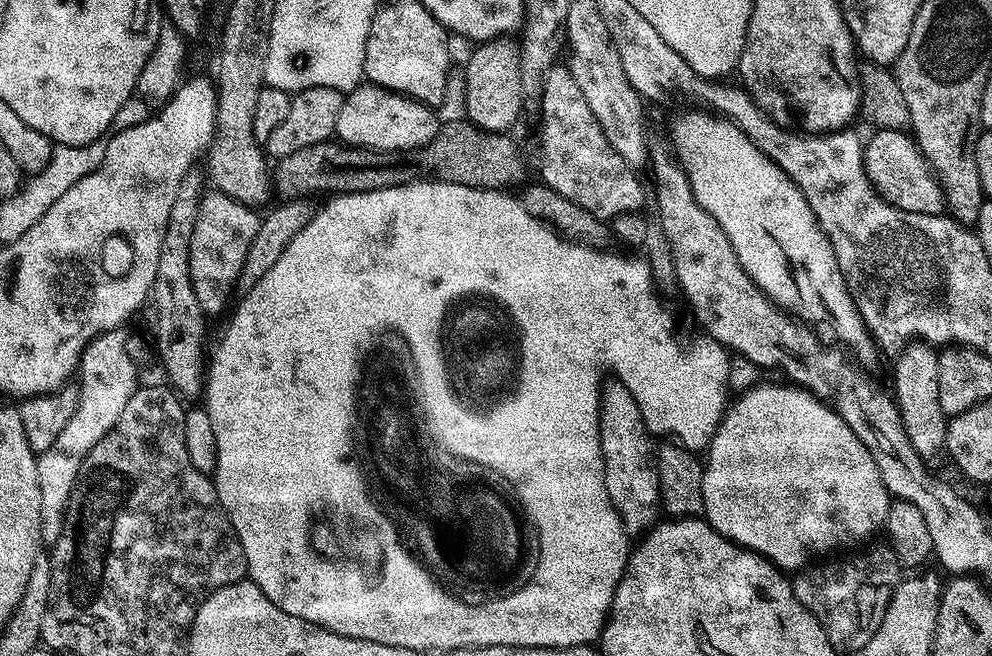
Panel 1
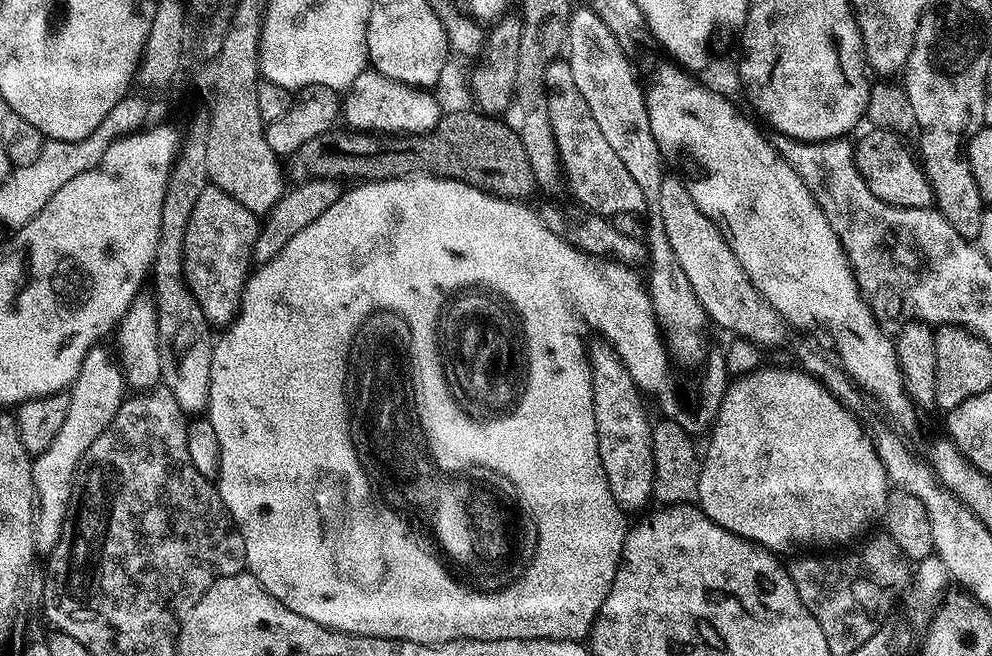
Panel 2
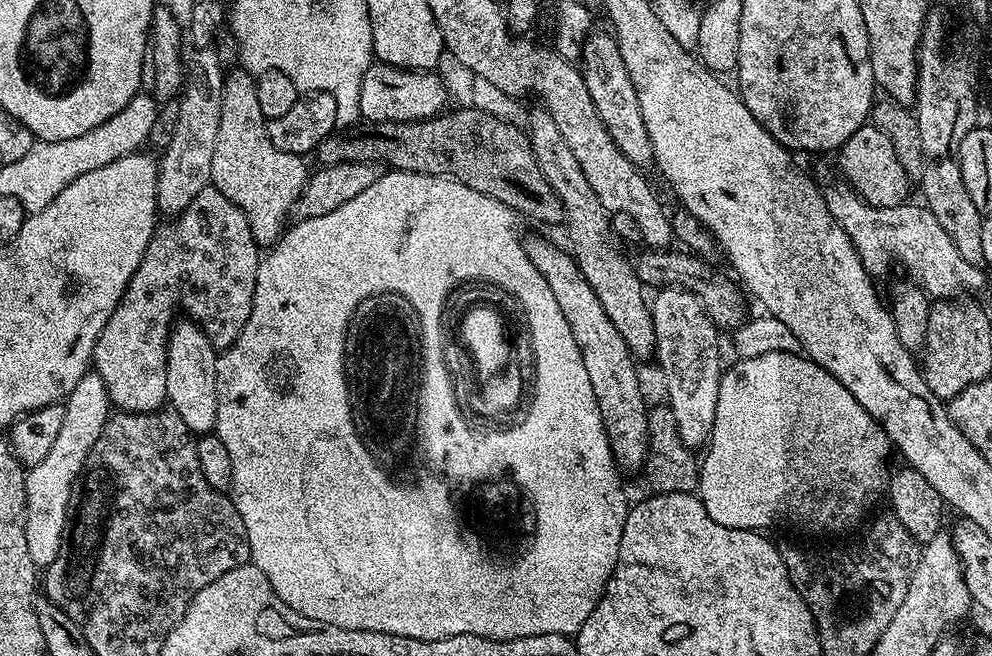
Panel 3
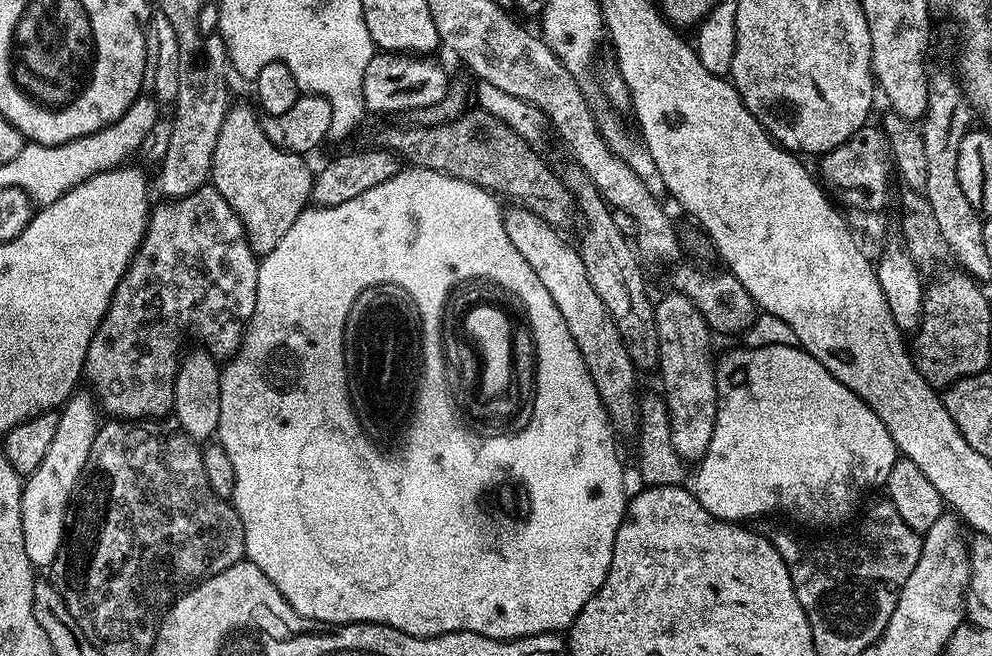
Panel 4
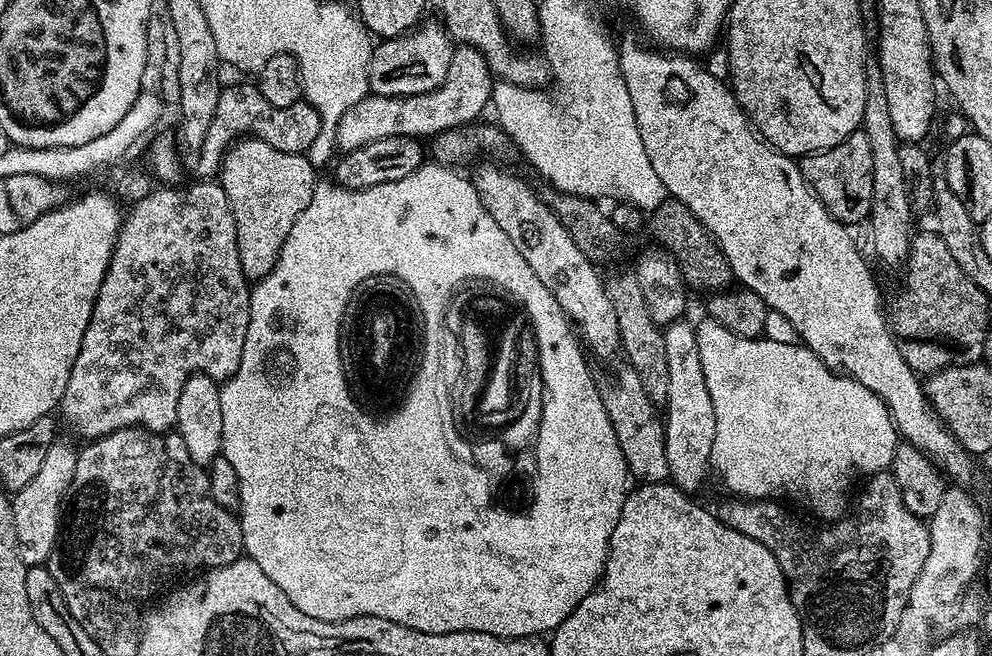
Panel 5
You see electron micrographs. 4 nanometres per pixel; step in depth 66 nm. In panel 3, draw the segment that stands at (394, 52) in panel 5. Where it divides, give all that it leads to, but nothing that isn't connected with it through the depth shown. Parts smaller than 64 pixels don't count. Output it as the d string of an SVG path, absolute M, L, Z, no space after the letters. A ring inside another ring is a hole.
M374 62L366 70L360 87L360 115L365 121L381 124L387 120L411 122L439 116L445 111L444 84L432 70L399 68Z

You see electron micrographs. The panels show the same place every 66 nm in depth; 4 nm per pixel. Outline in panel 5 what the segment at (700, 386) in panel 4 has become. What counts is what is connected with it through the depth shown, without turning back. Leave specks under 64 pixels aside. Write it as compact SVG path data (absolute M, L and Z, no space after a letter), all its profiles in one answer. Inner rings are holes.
M679 320L663 329L666 342L666 362L669 367L669 385L667 400L664 406L664 441L666 442L666 462L671 483L685 494L696 494L710 473L714 438L717 434L717 420L714 418L713 399L707 389L706 378L698 355L698 344L695 327L686 320Z

